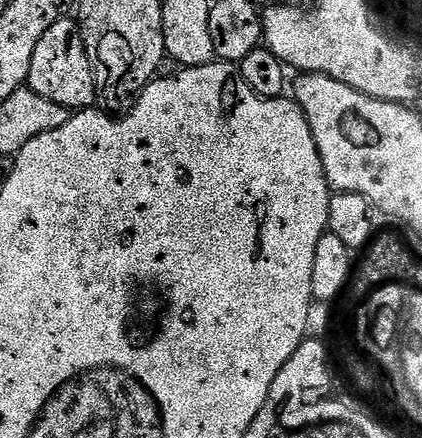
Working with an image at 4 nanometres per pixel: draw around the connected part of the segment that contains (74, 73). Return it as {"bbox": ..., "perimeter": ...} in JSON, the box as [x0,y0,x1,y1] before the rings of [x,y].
{"bbox":[27,18,97,110],"perimeter":[[[65,18],[54,22],[46,34],[38,42],[38,50],[34,50],[34,62],[30,62],[30,74],[27,87],[34,89],[42,98],[50,98],[50,102],[58,102],[58,106],[69,110],[88,110],[97,103],[96,75],[92,72],[92,63],[80,34],[80,25],[75,19]]]}

